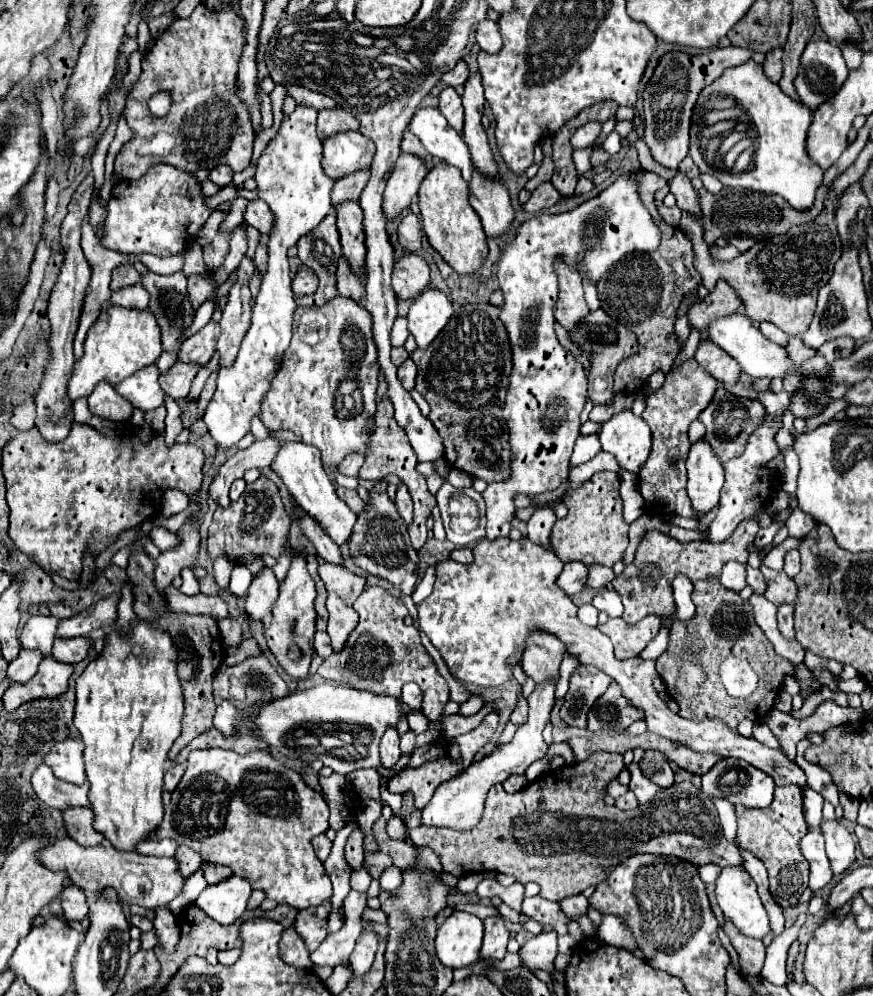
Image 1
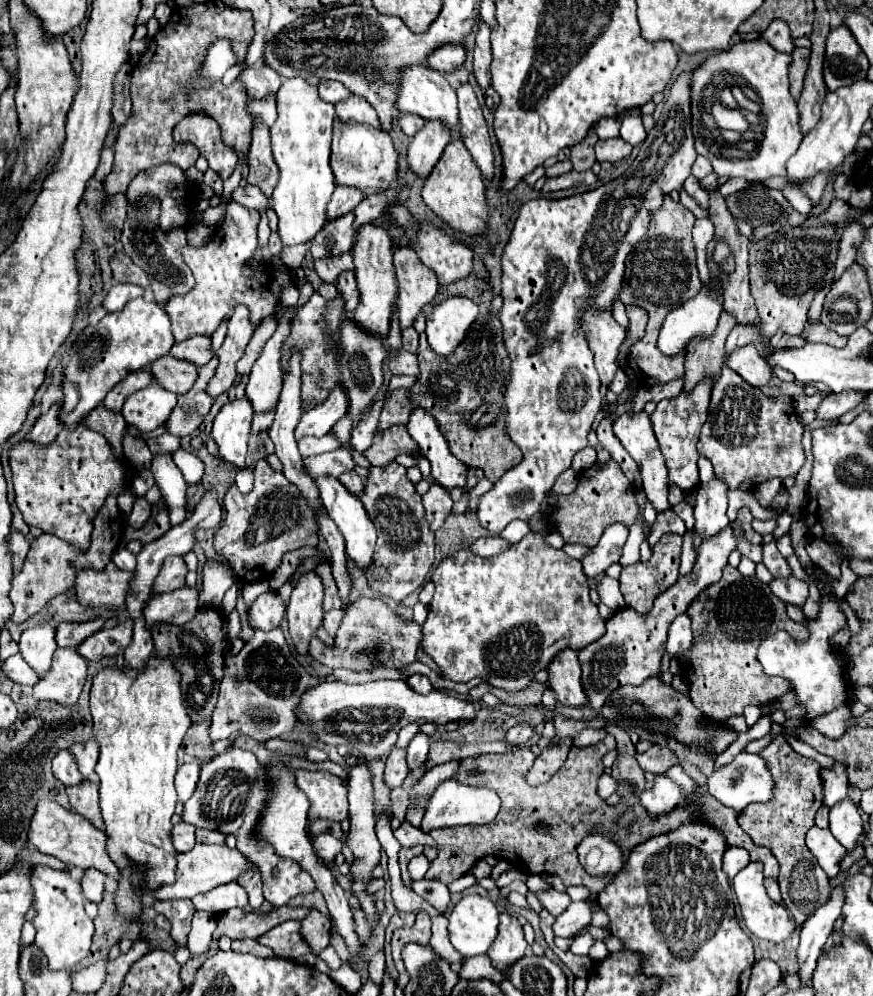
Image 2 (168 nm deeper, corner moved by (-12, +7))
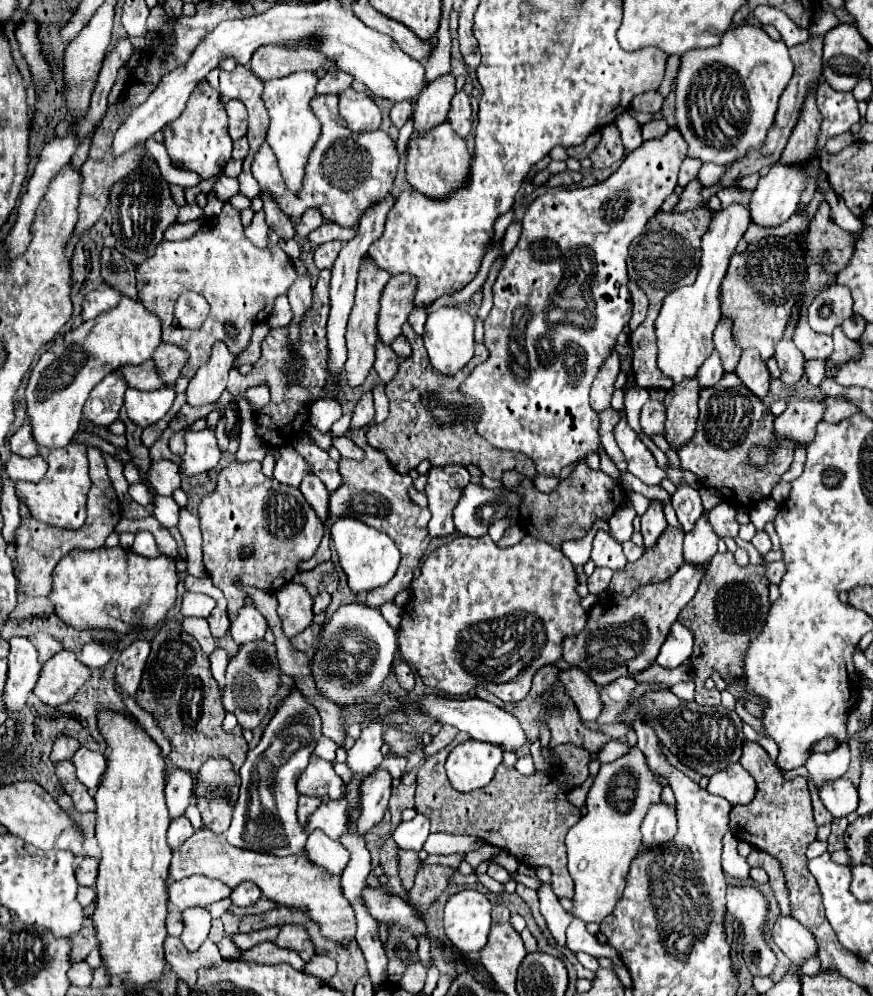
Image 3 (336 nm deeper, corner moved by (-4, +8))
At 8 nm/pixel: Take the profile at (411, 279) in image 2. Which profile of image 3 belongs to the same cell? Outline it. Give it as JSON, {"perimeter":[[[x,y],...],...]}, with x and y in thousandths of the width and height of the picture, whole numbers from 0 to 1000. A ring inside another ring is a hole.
{"perimeter":[[[455,275],[443,283],[432,319],[432,337],[439,345],[448,345],[459,335],[459,327],[466,323],[466,317],[475,309],[473,287],[475,279],[466,275]]]}

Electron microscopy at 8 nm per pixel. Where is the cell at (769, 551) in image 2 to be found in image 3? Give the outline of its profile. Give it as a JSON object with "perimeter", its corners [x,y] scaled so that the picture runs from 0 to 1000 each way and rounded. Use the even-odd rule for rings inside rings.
{"perimeter":[[[867,532],[867,536],[863,538],[860,546],[869,552],[869,556],[876,556],[876,554],[883,552],[883,542],[881,542],[881,538],[876,536],[876,532]]]}

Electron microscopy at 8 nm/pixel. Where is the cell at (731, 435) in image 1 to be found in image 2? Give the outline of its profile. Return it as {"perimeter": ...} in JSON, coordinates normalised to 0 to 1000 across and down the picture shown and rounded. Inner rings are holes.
{"perimeter":[[[830,366],[817,387],[812,421],[803,431],[798,453],[817,465],[819,475],[828,479],[837,491],[844,491],[865,471],[918,471],[922,465],[918,435],[920,427],[906,399],[879,399]],[[892,445],[901,445],[895,455],[888,453]]]}

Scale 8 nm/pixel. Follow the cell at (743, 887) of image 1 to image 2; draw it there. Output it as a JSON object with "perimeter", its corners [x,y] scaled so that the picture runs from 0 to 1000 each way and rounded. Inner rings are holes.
{"perimeter":[[[858,866],[853,872],[849,872],[844,877],[844,881],[840,883],[840,893],[842,893],[842,899],[844,899],[844,905],[849,909],[849,917],[851,917],[851,925],[853,925],[853,931],[869,943],[879,943],[879,945],[885,945],[885,947],[895,947],[899,945],[911,929],[904,925],[904,917],[897,909],[890,909],[876,895],[876,889],[874,889],[876,881],[874,881],[874,872],[872,872],[872,866]]]}

